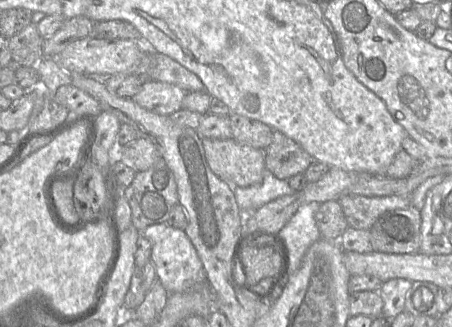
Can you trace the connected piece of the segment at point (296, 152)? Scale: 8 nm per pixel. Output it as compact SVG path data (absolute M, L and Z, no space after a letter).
M273 130L272 141L263 151L266 169L278 179L304 173L313 161L298 143L277 130Z

